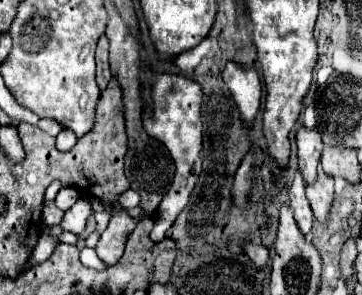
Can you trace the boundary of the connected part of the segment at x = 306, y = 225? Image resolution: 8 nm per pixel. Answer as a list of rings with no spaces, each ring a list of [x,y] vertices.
[[[300,171],[294,173],[294,181],[292,181],[292,187],[290,187],[290,207],[294,211],[294,219],[300,227],[300,231],[304,235],[310,233],[312,229],[312,223],[314,223],[314,217],[312,217],[312,211],[310,211],[310,203],[304,195],[304,189],[306,189],[306,183],[300,175]]]

